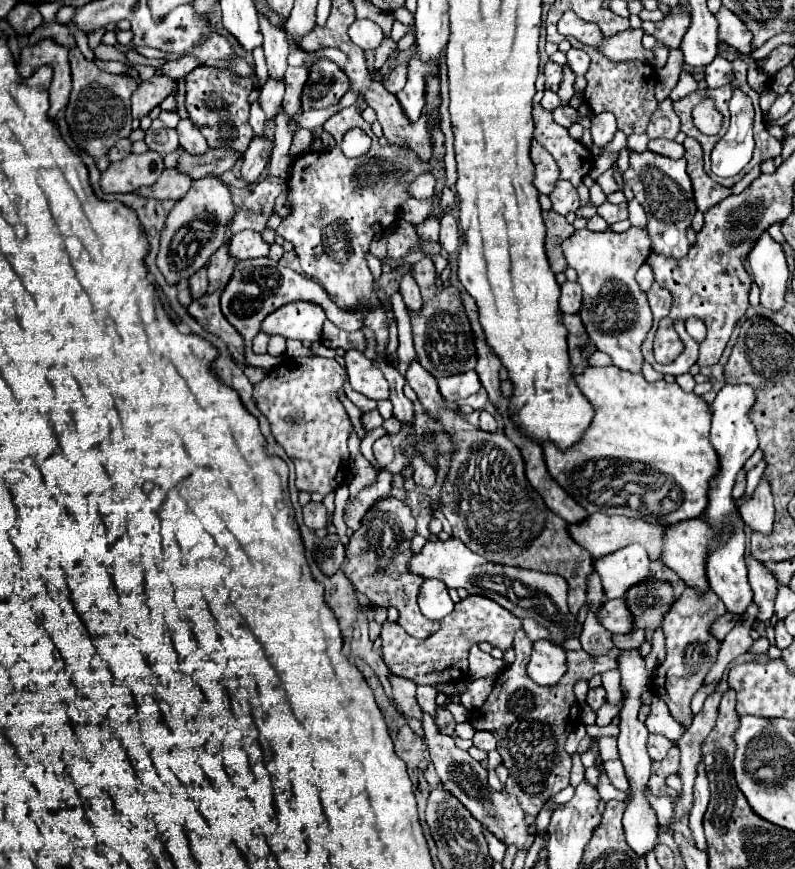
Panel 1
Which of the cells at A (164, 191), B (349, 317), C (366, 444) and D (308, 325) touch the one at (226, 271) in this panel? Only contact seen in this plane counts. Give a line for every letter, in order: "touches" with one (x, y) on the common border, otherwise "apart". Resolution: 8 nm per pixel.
A: apart
B: touches (230, 279)
C: apart
D: apart

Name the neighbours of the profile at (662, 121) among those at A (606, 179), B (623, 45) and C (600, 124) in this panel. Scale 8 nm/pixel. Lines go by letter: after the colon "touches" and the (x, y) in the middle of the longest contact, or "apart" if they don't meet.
A: apart
B: apart
C: apart

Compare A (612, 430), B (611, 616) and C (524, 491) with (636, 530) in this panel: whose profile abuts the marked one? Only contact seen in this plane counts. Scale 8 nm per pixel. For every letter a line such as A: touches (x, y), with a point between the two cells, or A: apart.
A: touches (629, 517)
B: apart
C: touches (577, 541)

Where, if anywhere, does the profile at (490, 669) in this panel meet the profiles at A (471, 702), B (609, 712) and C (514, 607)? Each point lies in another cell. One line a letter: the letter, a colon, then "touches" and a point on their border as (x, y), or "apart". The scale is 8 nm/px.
A: touches (482, 677)
B: apart
C: apart

